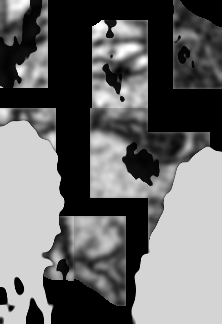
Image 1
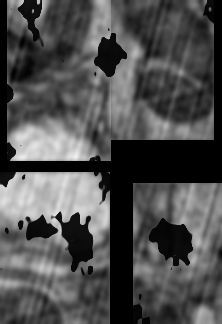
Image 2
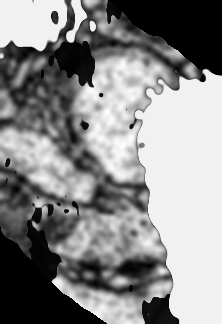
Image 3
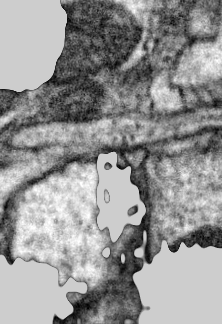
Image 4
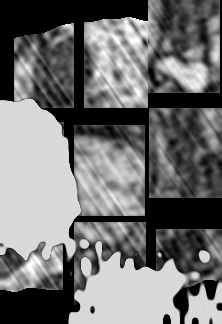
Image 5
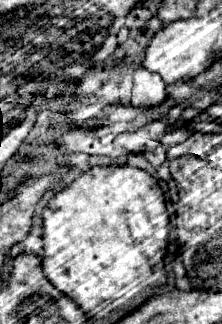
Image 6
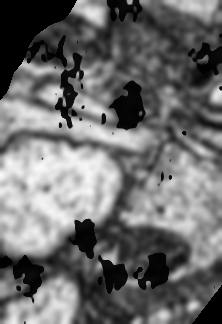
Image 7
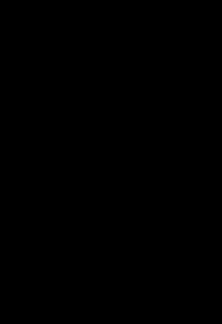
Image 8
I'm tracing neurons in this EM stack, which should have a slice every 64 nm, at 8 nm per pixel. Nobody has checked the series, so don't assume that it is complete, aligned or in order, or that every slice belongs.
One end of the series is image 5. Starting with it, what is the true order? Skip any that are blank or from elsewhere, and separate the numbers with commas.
5, 6, 4, 7, 1, 2, 3

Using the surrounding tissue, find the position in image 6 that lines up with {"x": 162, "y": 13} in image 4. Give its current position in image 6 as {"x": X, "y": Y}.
{"x": 133, "y": 0}

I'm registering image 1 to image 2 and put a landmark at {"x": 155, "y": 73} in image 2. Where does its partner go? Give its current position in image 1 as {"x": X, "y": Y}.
{"x": 176, "y": 143}

